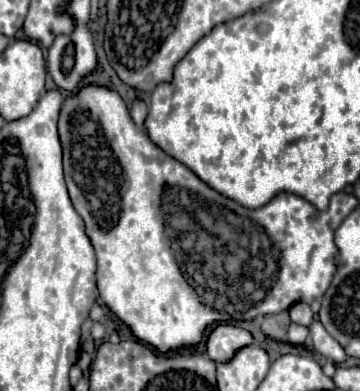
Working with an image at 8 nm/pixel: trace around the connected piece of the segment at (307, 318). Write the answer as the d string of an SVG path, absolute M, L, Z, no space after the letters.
M295 303L289 309L289 313L291 313L291 321L297 323L297 325L309 327L313 323L313 311L311 311L311 307L307 303Z

